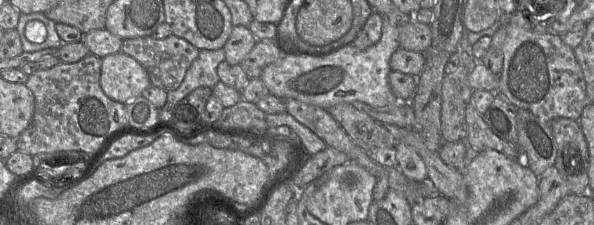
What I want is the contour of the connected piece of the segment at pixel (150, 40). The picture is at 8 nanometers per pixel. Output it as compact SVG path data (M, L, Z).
M173 34L164 39L152 36L123 39L121 52L137 60L147 71L151 84L166 92L180 86L190 65L199 55L198 48Z

